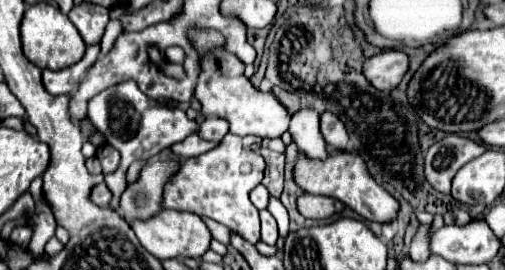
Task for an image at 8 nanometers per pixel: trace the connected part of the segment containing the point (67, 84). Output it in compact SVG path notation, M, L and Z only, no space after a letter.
M99 43L97 45L89 45L85 57L77 63L71 65L69 69L61 69L61 71L51 71L45 69L43 71L43 85L51 95L69 95L79 87L81 75L95 63L99 55Z

